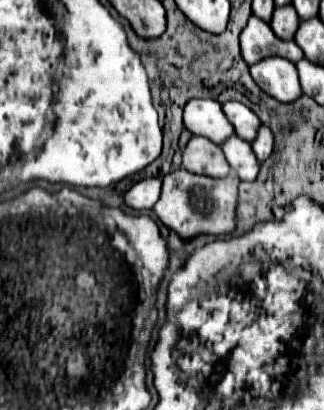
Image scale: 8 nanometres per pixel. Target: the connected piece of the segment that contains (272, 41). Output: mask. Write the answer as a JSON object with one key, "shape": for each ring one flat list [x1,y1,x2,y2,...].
{"shape":[[251,16,241,32,241,56,251,66,269,56,283,56,291,62,297,62,303,58,303,52,293,40,279,40,267,22]]}

